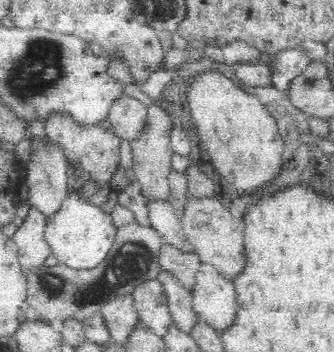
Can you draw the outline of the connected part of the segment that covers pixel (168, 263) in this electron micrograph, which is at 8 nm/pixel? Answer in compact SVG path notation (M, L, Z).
M162 241L157 252L157 262L181 281L183 286L191 289L191 284L200 273L201 262L199 255L192 252L183 252L180 248Z

